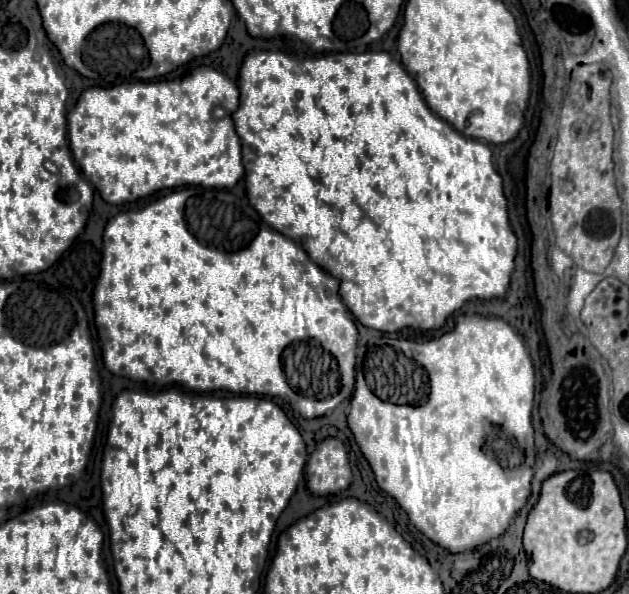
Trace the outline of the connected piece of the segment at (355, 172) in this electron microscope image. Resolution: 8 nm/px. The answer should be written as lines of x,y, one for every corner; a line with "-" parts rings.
253,50
245,56
239,70
239,108
231,114
231,118
243,148
245,190
249,202
273,230
295,240
301,248
305,248
305,252
309,252
309,258
315,264
341,282
339,296
363,326
381,332
399,332
407,326
433,330
441,328
447,316
471,298
487,300
505,296
509,276
515,268
513,258
517,254
517,238
507,220
507,200
503,196
501,176
491,162
491,150
479,140
465,138
449,122
441,120
441,116
425,104
413,78
387,52
329,52
299,60
281,50

